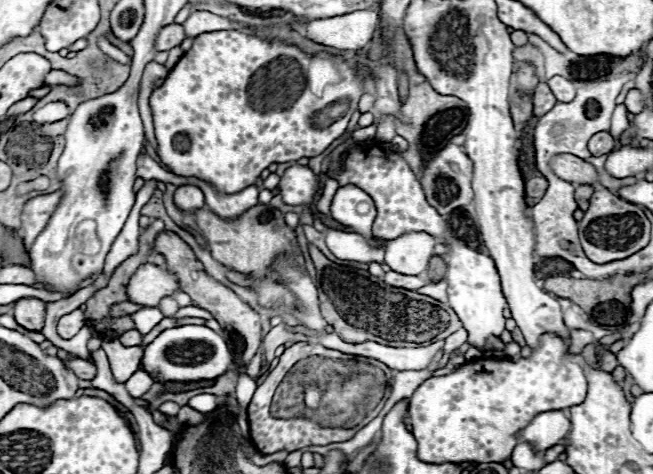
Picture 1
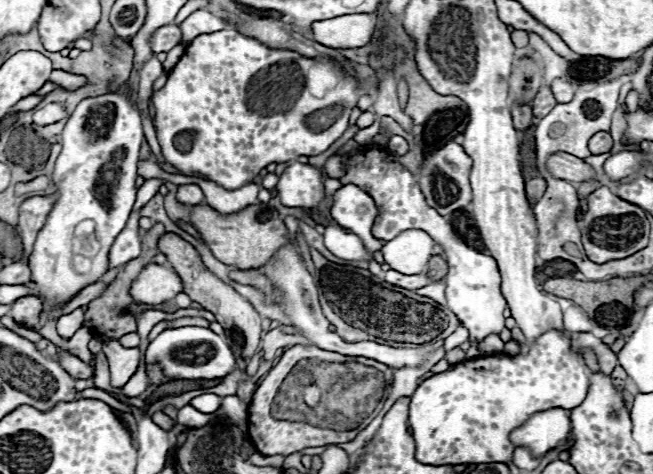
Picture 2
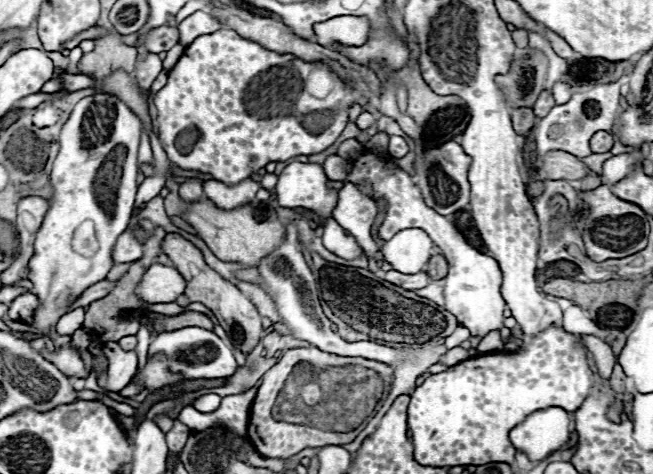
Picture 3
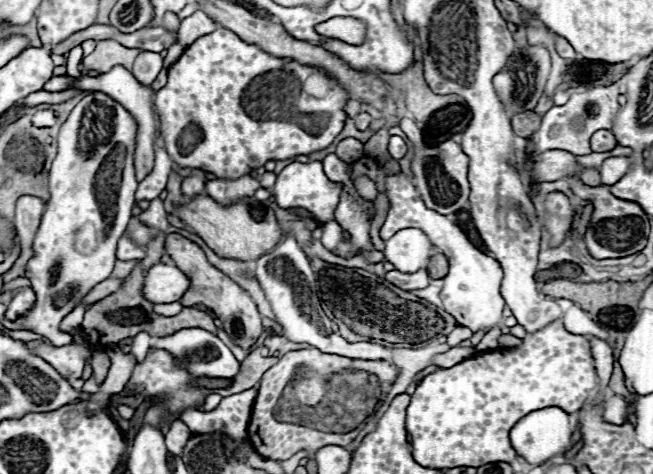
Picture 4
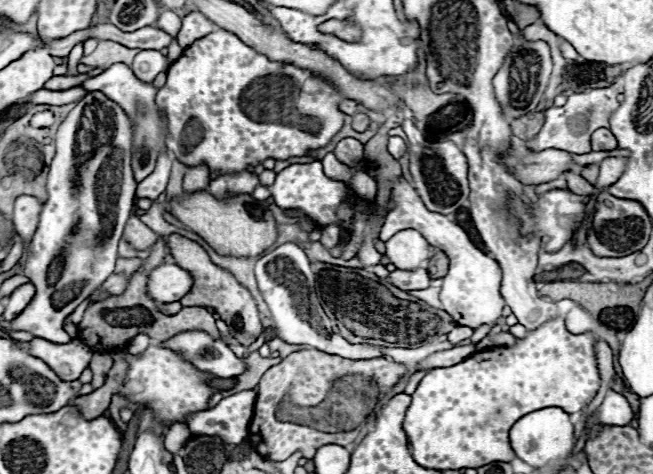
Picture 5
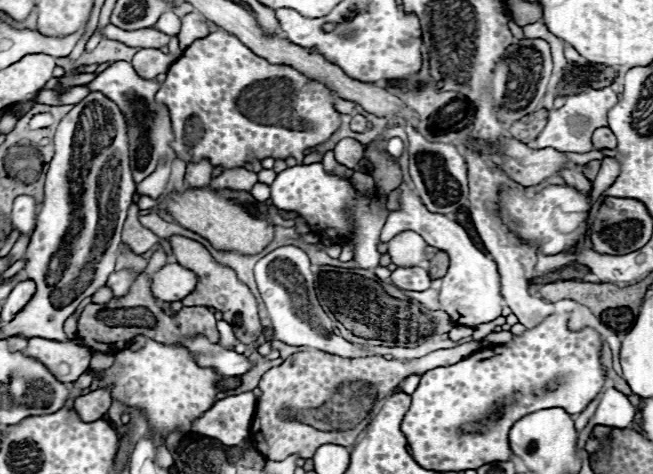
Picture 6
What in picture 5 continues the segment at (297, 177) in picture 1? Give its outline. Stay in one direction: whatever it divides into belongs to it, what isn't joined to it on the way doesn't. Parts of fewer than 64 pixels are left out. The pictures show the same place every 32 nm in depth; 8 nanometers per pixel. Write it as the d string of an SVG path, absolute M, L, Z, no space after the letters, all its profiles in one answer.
M318 160L310 162L310 164L292 164L292 166L284 168L282 172L278 172L276 182L270 186L270 192L272 192L274 202L280 208L284 208L284 210L290 210L290 208L302 210L312 222L316 222L318 228L324 228L328 224L338 224L340 226L336 210L342 204L342 200L348 196L346 184L328 178L322 172L322 162L318 162Z

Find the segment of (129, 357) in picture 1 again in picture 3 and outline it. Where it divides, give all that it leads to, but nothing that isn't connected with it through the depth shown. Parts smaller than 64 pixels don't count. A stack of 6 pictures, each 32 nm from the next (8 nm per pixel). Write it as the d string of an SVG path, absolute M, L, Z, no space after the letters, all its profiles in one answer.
M118 342L104 344L102 352L108 358L108 384L102 392L120 392L136 374L138 354L136 350L122 350Z

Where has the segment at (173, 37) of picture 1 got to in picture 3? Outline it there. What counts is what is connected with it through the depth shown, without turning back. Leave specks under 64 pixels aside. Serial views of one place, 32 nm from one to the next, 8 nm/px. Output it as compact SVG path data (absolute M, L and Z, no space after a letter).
M160 26L154 28L152 32L146 34L146 48L154 54L158 52L168 52L172 46L176 46L180 40L180 32L174 26Z

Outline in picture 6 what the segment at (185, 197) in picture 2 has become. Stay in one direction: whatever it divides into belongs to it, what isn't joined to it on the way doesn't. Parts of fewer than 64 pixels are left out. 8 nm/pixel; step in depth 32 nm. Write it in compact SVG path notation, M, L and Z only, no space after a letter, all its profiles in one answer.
M200 160L196 164L188 164L184 184L186 188L206 188L212 180L212 166L208 160Z

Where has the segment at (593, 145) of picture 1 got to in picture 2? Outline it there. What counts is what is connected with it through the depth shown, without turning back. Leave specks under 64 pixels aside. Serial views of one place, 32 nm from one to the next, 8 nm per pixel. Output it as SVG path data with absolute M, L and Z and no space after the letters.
M596 132L590 142L588 148L592 154L606 154L612 150L612 136L608 132Z

